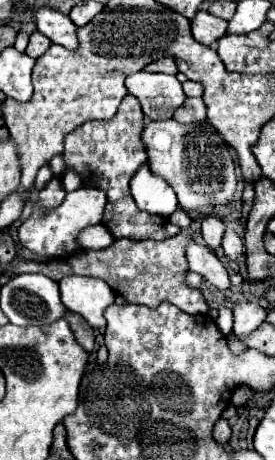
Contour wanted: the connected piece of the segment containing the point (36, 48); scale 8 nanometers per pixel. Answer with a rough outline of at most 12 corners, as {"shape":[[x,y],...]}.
{"shape":[[34,31],[26,53],[38,59],[48,51],[50,39]]}

